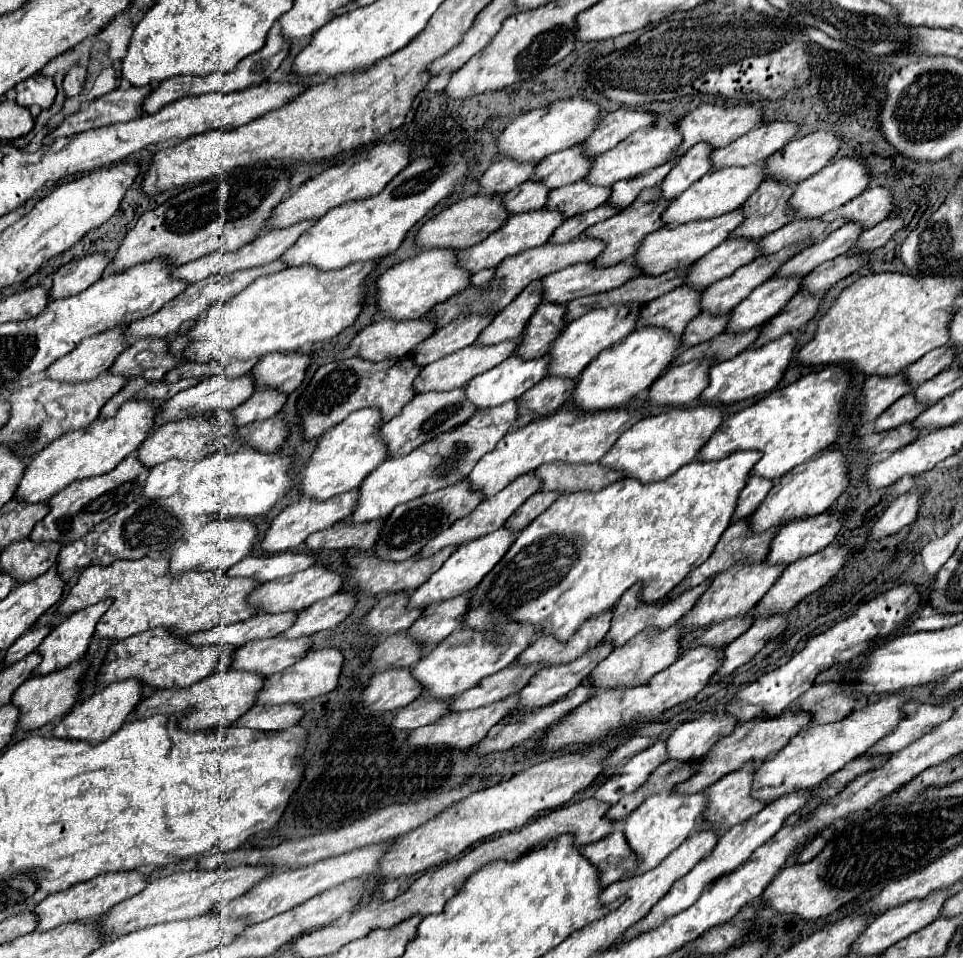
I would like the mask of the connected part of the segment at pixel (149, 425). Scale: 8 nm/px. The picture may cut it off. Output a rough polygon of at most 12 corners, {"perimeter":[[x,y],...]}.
{"perimeter":[[159,403],[55,439],[15,497],[45,503],[77,479],[113,471],[155,427]]}

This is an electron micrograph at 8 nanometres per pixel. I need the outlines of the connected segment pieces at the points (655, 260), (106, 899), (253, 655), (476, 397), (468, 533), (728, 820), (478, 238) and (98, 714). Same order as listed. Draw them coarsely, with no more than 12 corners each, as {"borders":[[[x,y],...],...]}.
{"borders":[[[737,207],[719,217],[663,227],[633,259],[659,275],[721,245],[743,223]],[[109,871],[35,907],[37,931],[99,919],[147,887],[137,871]],[[311,637],[251,641],[233,653],[233,669],[265,677],[299,661]],[[511,355],[467,385],[477,409],[519,399],[549,375],[549,355]],[[517,477],[443,529],[421,557],[497,531],[543,481]],[[753,769],[705,791],[711,829],[731,829],[765,807],[749,795]],[[501,195],[457,201],[415,243],[467,249],[503,227]],[[139,679],[115,681],[75,707],[53,731],[99,743],[141,701]]]}

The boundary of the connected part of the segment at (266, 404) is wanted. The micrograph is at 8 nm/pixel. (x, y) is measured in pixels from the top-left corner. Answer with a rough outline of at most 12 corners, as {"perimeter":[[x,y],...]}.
{"perimeter":[[259,389],[233,415],[237,425],[277,415],[287,401],[279,389]]}

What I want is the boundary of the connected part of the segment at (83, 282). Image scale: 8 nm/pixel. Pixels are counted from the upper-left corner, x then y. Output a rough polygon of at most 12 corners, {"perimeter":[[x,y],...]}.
{"perimeter":[[91,253],[63,265],[51,299],[85,291],[103,277],[113,257]]}

